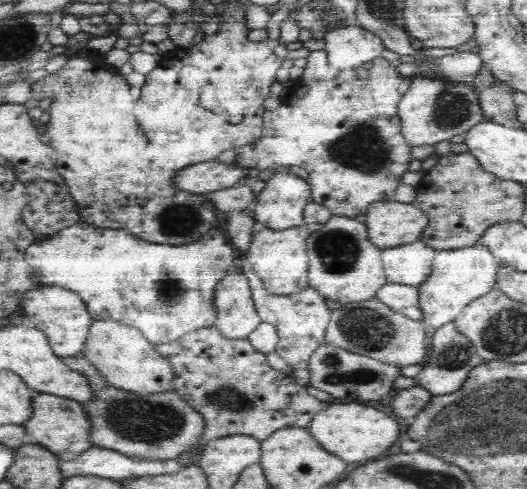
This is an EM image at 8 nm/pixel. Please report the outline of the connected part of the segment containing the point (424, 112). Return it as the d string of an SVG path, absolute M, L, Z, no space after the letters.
M414 76L412 88L398 105L398 113L403 137L410 149L425 145L433 147L449 141L454 135L464 134L485 119L472 86L427 80L421 76Z

